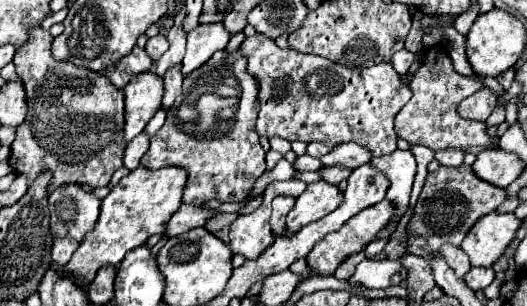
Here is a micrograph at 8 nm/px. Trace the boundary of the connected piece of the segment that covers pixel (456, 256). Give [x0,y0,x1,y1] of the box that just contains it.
[442,245,472,281]

